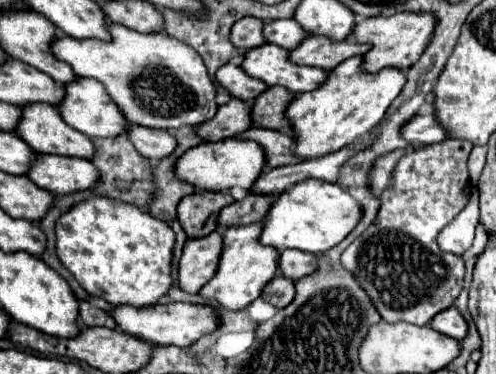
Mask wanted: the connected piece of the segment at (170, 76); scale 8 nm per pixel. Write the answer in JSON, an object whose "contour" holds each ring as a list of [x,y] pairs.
{"contour":[[[107,21],[107,31],[111,33],[111,41],[101,39],[71,39],[67,35],[57,37],[51,43],[51,51],[59,61],[65,61],[73,67],[79,77],[97,79],[113,103],[121,109],[125,119],[143,127],[159,127],[159,129],[177,129],[181,125],[197,125],[211,119],[217,111],[215,103],[215,85],[211,83],[203,59],[199,59],[197,51],[187,43],[167,35],[167,33],[139,33],[125,25]]]}

